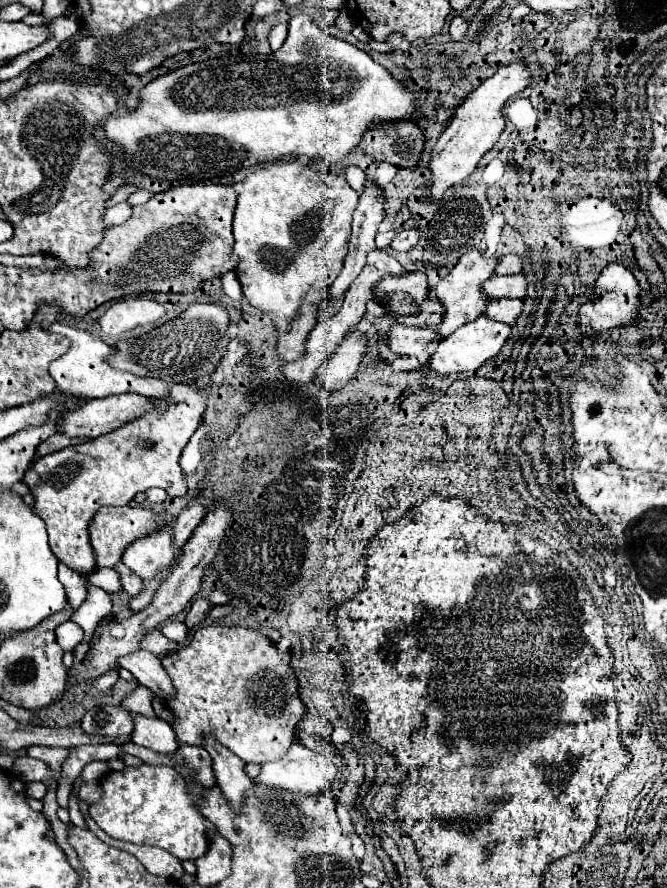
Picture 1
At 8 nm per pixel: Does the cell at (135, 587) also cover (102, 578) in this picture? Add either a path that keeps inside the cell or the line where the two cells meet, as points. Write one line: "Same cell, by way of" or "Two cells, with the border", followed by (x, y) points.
Two cells, with the border (115, 568), (120, 573), (120, 580), (122, 581), (123, 590)

